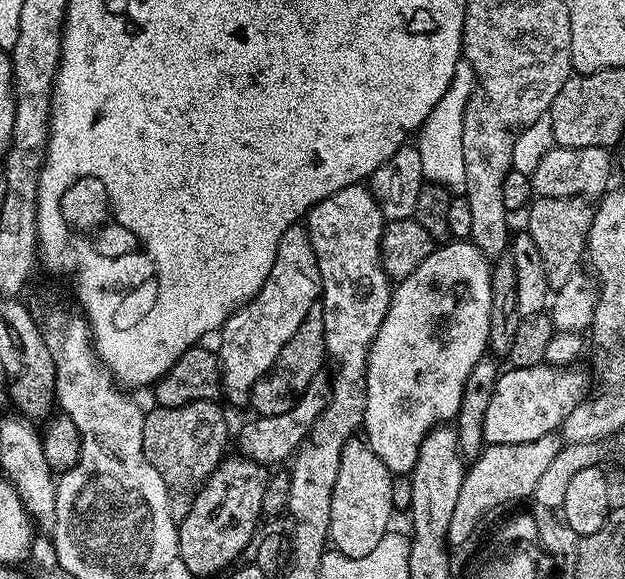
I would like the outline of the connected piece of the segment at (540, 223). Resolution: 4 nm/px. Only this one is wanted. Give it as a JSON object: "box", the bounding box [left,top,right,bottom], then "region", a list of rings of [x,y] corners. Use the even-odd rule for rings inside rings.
{"box":[525,195,595,289],"region":[[[574,195],[573,197],[542,197],[534,200],[536,203],[526,208],[527,223],[525,229],[537,244],[541,253],[541,265],[545,265],[545,277],[552,289],[558,289],[569,281],[579,270],[587,250],[587,238],[591,222],[595,216],[595,207],[586,198]]]}

